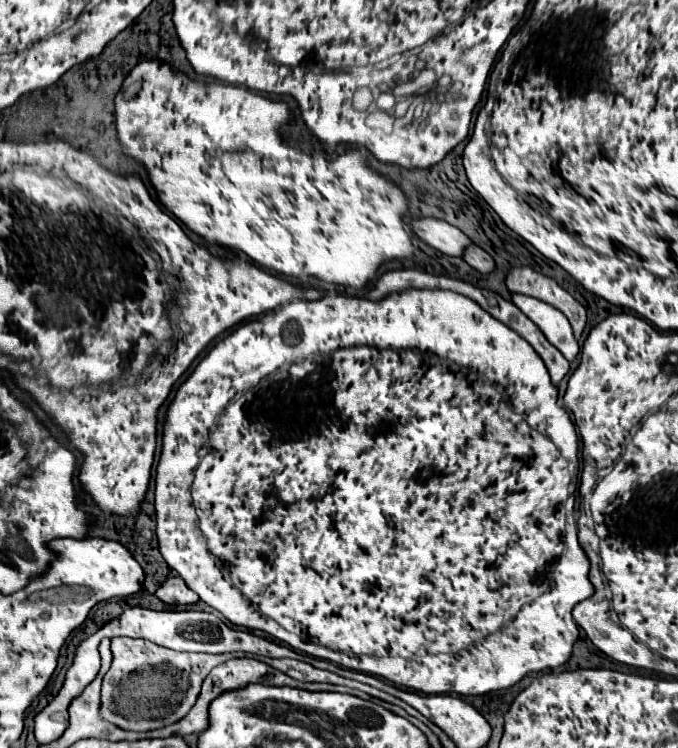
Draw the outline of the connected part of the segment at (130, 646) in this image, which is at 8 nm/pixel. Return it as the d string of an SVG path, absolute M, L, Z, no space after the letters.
M111 638L111 652L113 664L101 684L99 714L117 728L135 732L163 728L181 720L195 704L201 682L207 678L211 668L233 658L231 654L175 652L135 638Z

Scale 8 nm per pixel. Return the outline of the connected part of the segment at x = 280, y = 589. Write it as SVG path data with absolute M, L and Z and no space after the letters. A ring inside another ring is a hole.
M403 290L403 292L393 292L393 294L389 294L389 296L385 296L383 300L377 300L377 302L363 300L363 298L347 298L347 296L325 296L325 298L315 300L315 302L295 300L291 304L281 306L275 312L269 312L269 314L257 318L257 320L251 320L251 322L239 326L233 334L229 334L227 338L217 342L213 346L213 350L209 352L209 356L205 356L199 362L199 366L193 370L193 374L179 386L177 396L171 402L169 412L167 412L167 422L165 422L165 430L163 430L163 452L161 452L161 460L159 460L157 476L155 476L155 512L157 512L159 550L161 550L163 558L165 558L165 562L173 570L179 572L179 576L189 584L189 588L193 588L193 592L197 592L199 598L205 604L209 604L211 608L221 612L235 626L245 626L249 630L263 630L263 632L271 634L273 638L287 642L287 646L291 646L295 650L301 650L301 652L305 652L309 656L335 662L335 664L339 664L343 668L349 668L349 670L373 674L373 676L389 680L389 682L393 682L397 686L407 686L407 688L413 688L413 690L423 692L423 694L463 694L463 696L487 694L487 692L503 690L503 688L509 688L509 686L517 684L529 672L539 672L539 670L557 668L557 666L565 664L569 660L569 656L571 656L573 642L579 638L579 628L577 628L577 624L575 624L575 620L571 616L571 610L575 608L575 604L579 604L581 600L585 600L585 598L589 598L593 594L593 584L589 584L589 578L587 578L589 560L587 560L585 552L581 550L581 546L577 542L577 516L575 516L575 508L573 508L571 498L569 498L569 504L565 504L567 494L569 494L567 486L569 486L569 480L571 480L567 464L569 464L569 468L579 468L579 460L577 460L577 434L575 434L573 422L569 420L566 408L559 402L558 389L551 384L549 372L547 372L545 364L541 362L537 352L533 352L533 348L527 344L527 340L521 340L521 336L517 336L517 332L513 332L509 326L501 324L497 318L489 316L473 300L469 300L469 298L465 298L465 296L457 294L457 292L449 292L449 290ZM295 360L321 366L319 370L323 370L323 372L319 372L319 376L297 376L297 374L293 374L293 362ZM457 364L475 368L477 372L485 374L487 378L493 378L493 382L501 384L505 388L513 408L509 408L509 404L505 404L505 400L501 400L501 392L499 392L497 384L489 384L489 380L481 380L481 376L473 376L473 372L465 372L465 368L461 368ZM565 508L567 508L567 520L569 520L567 536L565 536ZM357 544L361 544L361 568L357 568ZM553 564L555 564L553 578L551 578L553 586L549 588L547 574L549 574ZM357 652L377 652L377 656L375 658L361 658L361 660L357 660Z

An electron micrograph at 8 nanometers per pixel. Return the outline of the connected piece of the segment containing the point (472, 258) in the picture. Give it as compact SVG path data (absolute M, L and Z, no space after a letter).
M475 244L467 246L461 258L463 258L471 268L479 270L481 274L489 274L489 272L495 268L493 258L491 258L483 248L479 248L479 246L475 246Z

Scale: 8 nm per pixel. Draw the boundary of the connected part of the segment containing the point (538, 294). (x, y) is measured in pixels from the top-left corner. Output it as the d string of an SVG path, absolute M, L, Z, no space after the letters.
M511 266L507 272L507 278L505 278L505 286L509 288L509 292L533 296L533 298L543 300L543 302L555 306L557 310L561 310L567 316L567 320L571 322L575 338L581 338L581 332L587 322L585 308L569 292L565 292L553 278L543 276L527 266L517 266L517 268Z

